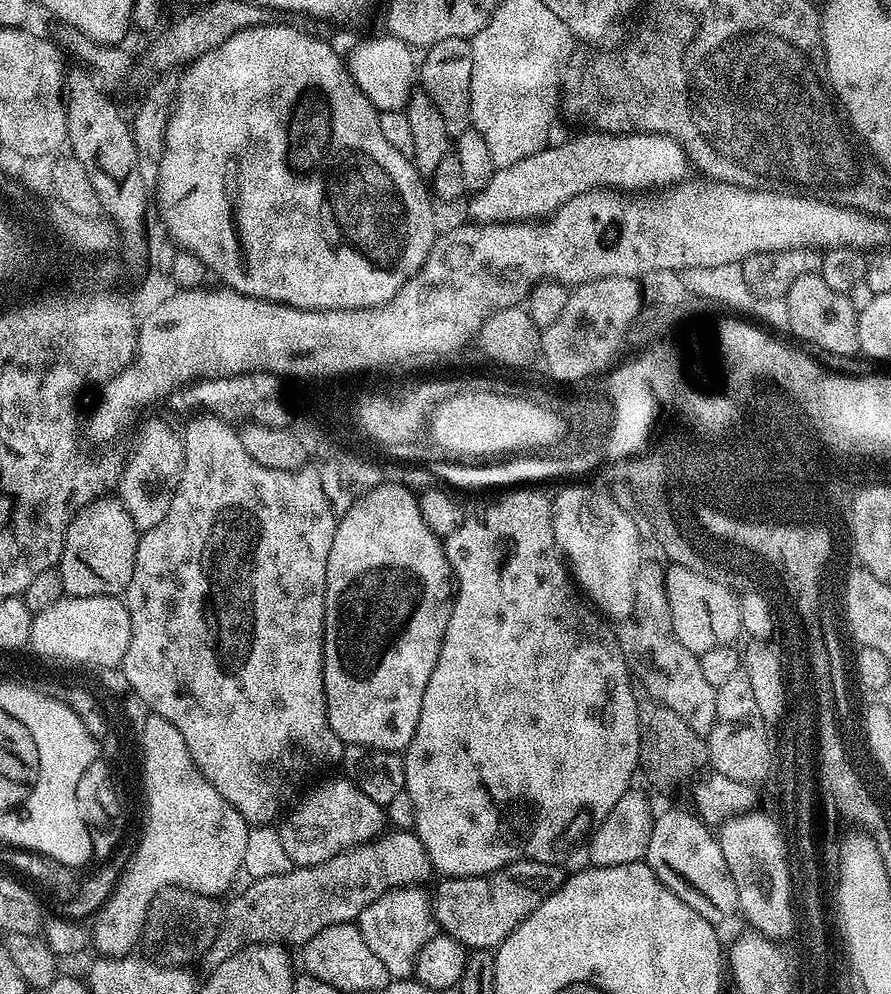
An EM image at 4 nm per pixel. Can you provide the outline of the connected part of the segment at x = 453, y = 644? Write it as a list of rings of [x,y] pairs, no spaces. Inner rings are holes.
[[[516,486],[511,490],[501,491],[501,496],[496,496],[493,500],[484,500],[481,504],[474,505],[469,512],[467,509],[467,511],[463,513],[460,525],[449,534],[444,544],[444,555],[448,557],[448,564],[452,568],[454,577],[452,610],[448,614],[448,625],[444,627],[444,641],[440,647],[438,662],[434,666],[434,670],[430,674],[430,682],[426,682],[426,690],[422,694],[422,708],[418,714],[418,726],[414,730],[414,738],[410,738],[407,748],[405,748],[402,753],[404,762],[404,791],[407,792],[408,798],[414,808],[413,825],[416,837],[426,850],[426,854],[430,858],[433,869],[435,869],[437,873],[441,872],[439,875],[444,878],[451,878],[453,876],[457,876],[458,878],[486,876],[489,872],[496,872],[498,869],[504,868],[508,864],[516,864],[519,860],[533,860],[534,862],[546,862],[547,864],[557,863],[557,861],[561,859],[559,856],[562,855],[571,844],[578,843],[580,839],[583,841],[585,837],[593,831],[597,821],[614,808],[614,802],[618,802],[618,798],[633,787],[632,775],[638,772],[638,765],[640,762],[638,696],[632,693],[634,684],[630,679],[630,673],[628,669],[625,668],[624,661],[620,659],[619,655],[617,655],[613,649],[612,652],[608,649],[606,641],[600,640],[601,617],[581,599],[577,589],[574,587],[573,581],[570,579],[569,569],[566,567],[565,561],[562,559],[557,549],[556,539],[552,533],[552,500],[549,499],[549,497],[544,497],[540,492],[531,492],[531,490],[533,489],[528,486]]]

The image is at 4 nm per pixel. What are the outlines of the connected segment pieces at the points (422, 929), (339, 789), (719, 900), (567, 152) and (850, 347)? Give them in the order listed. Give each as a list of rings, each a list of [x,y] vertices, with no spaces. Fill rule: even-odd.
[[[409,886],[407,888],[390,890],[386,894],[374,898],[374,902],[370,902],[370,906],[366,906],[366,910],[362,910],[362,914],[358,918],[358,927],[362,938],[366,940],[366,946],[370,946],[370,950],[374,950],[374,955],[382,962],[382,966],[386,966],[389,977],[411,977],[416,965],[416,954],[418,950],[426,942],[430,942],[432,936],[437,935],[438,925],[430,911],[430,896],[429,893],[424,893],[424,890],[420,886]]]
[[[337,774],[329,780],[324,780],[321,784],[316,784],[300,801],[296,804],[296,809],[283,817],[284,825],[279,825],[278,831],[280,841],[282,842],[282,853],[293,861],[293,865],[309,868],[315,864],[326,862],[330,858],[334,858],[340,852],[345,852],[347,848],[353,848],[359,844],[364,844],[368,840],[374,840],[381,835],[386,828],[386,812],[383,807],[374,802],[370,802],[370,798],[366,798],[366,794],[362,794],[362,790],[355,788],[343,775]]]
[[[664,812],[661,816],[659,813],[653,819],[644,860],[665,886],[675,896],[682,898],[686,906],[690,906],[690,910],[702,914],[702,918],[720,922],[723,916],[737,911],[736,887],[722,858],[720,841],[713,829],[699,816],[688,812]]]
[[[592,130],[589,136],[576,136],[573,140],[568,140],[565,144],[553,143],[551,146],[546,146],[540,152],[530,154],[530,158],[522,158],[522,162],[514,162],[510,166],[505,168],[497,167],[492,173],[490,182],[486,182],[486,186],[481,192],[475,193],[467,201],[468,212],[473,221],[477,224],[515,224],[517,222],[536,222],[541,218],[551,217],[559,210],[563,204],[570,202],[575,196],[580,196],[583,192],[594,192],[597,190],[619,190],[625,194],[640,194],[645,191],[640,182],[640,140],[642,138],[642,132],[625,132],[623,134],[609,134],[603,130]]]
[[[811,272],[798,278],[798,282],[790,286],[786,300],[791,302],[793,309],[793,312],[786,316],[787,321],[796,323],[796,328],[791,331],[793,337],[802,338],[805,345],[813,349],[821,348],[832,356],[852,356],[860,352],[860,314],[849,293],[838,293],[826,286],[820,274]]]

